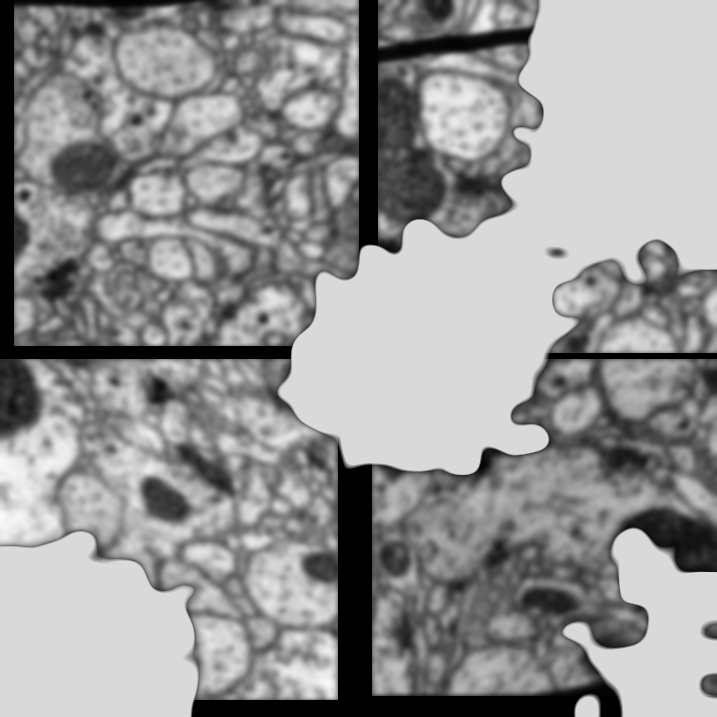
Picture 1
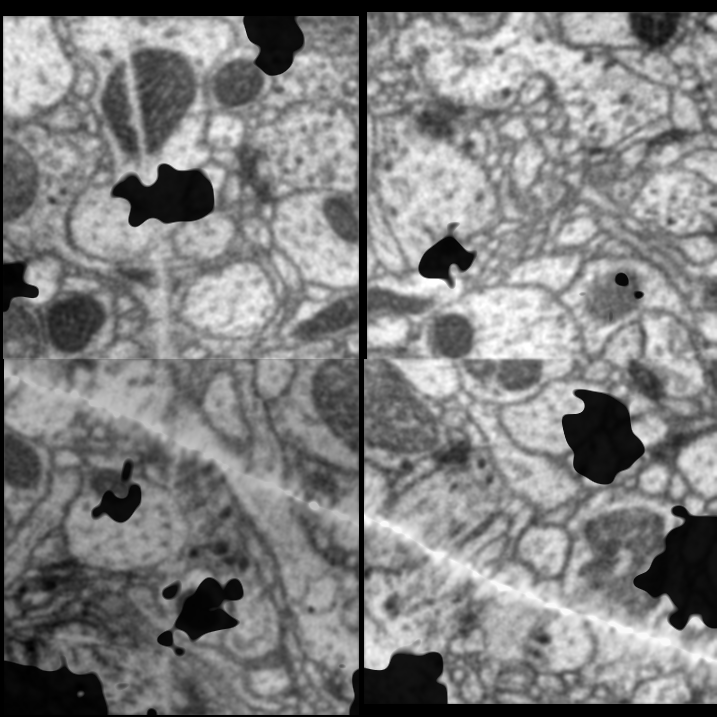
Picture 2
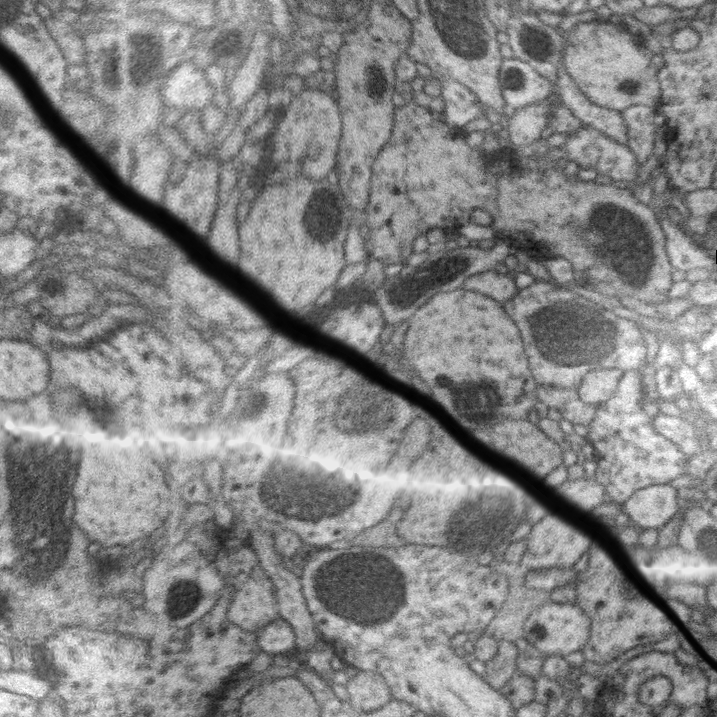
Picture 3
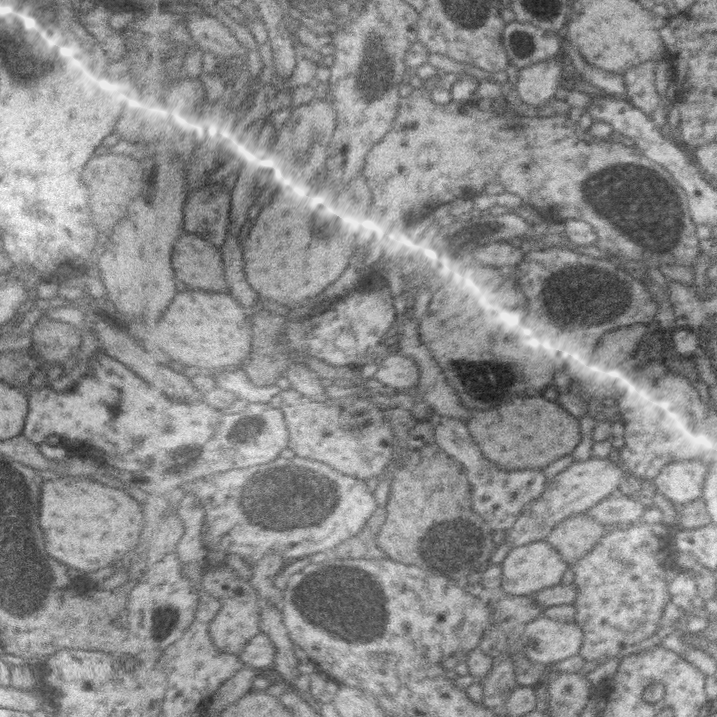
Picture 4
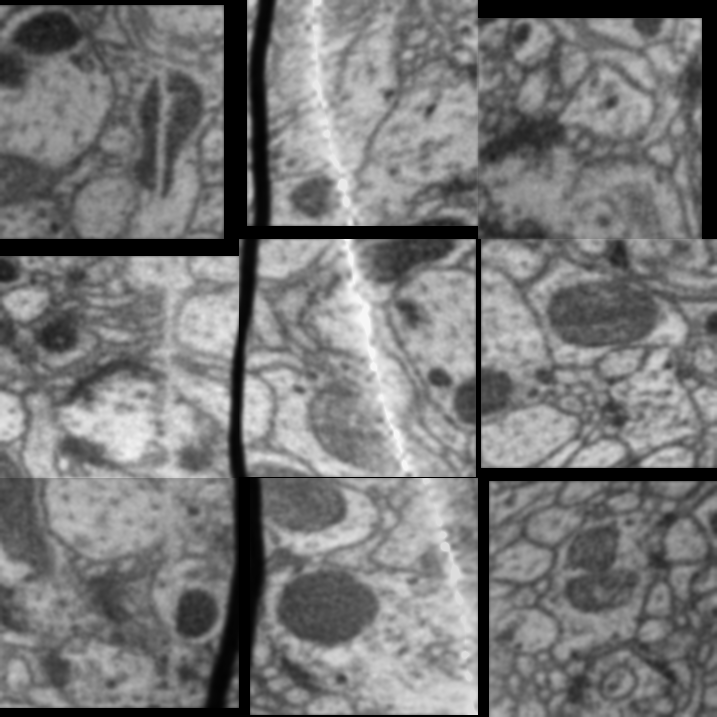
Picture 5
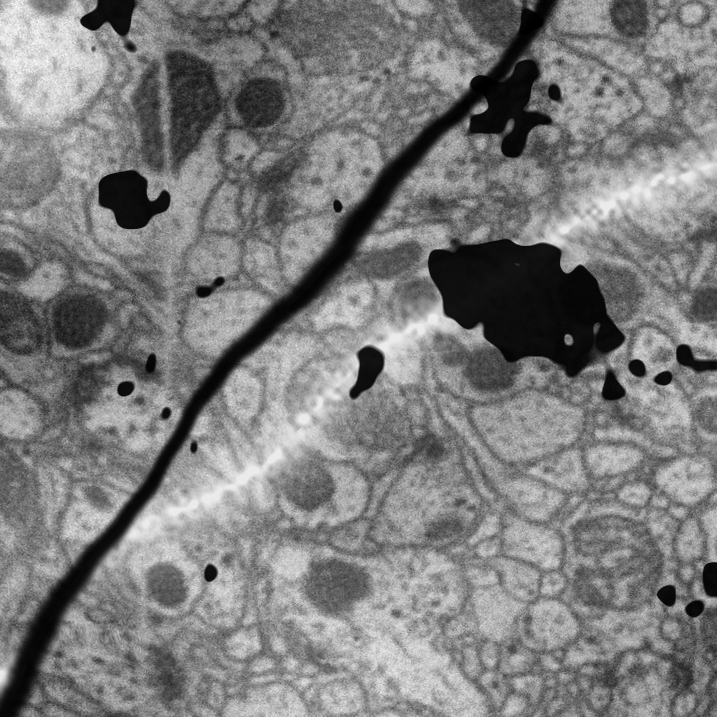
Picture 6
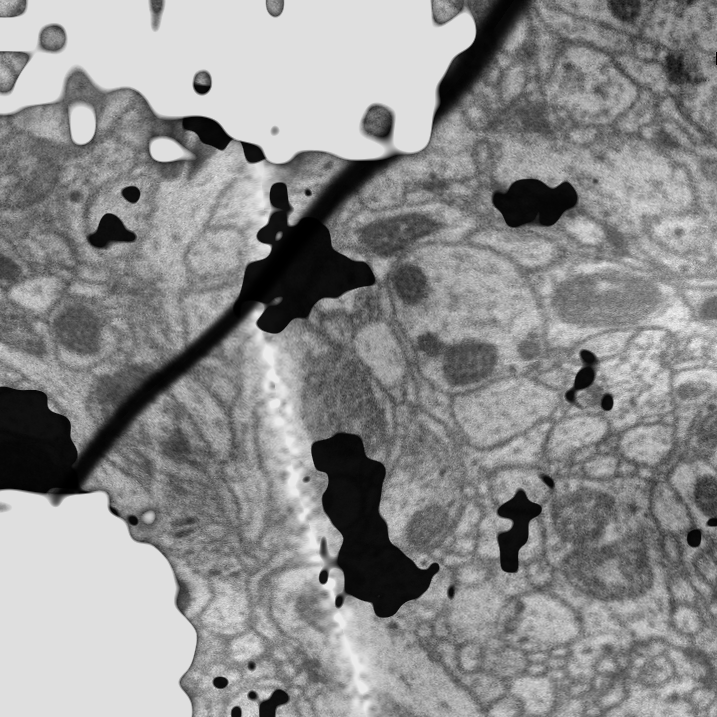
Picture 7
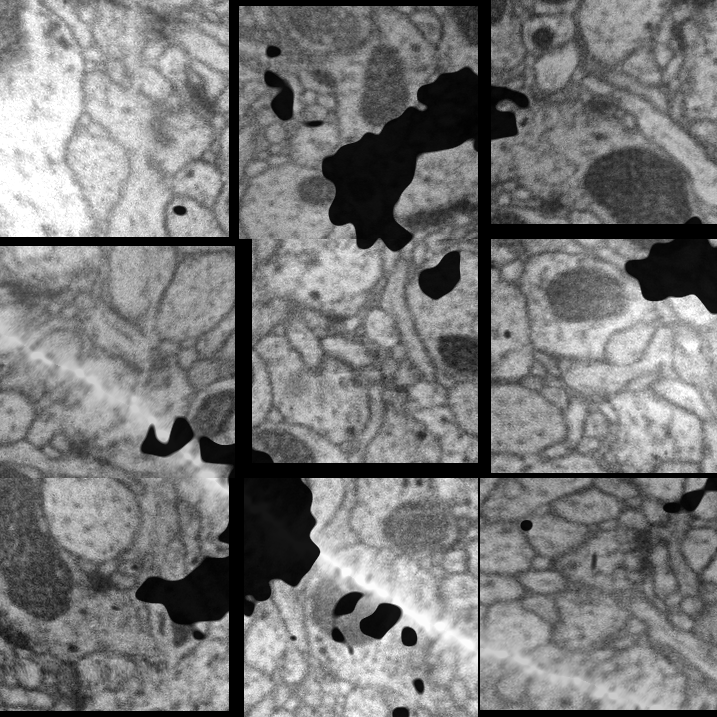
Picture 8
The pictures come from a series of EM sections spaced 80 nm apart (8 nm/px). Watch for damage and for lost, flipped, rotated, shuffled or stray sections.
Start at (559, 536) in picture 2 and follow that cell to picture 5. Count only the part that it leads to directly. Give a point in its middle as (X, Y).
(523, 562)

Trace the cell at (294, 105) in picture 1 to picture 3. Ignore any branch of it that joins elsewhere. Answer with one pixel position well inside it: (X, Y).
(649, 509)

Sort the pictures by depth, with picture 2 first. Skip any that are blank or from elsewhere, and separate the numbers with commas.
2, 6, 7, 5, 3, 4, 8, 1

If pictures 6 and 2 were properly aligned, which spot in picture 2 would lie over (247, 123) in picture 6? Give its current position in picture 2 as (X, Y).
(222, 103)

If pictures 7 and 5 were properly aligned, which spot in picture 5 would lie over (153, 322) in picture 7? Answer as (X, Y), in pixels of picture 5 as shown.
(146, 319)

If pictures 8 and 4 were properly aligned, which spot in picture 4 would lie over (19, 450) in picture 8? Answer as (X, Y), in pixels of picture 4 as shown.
(12, 446)

